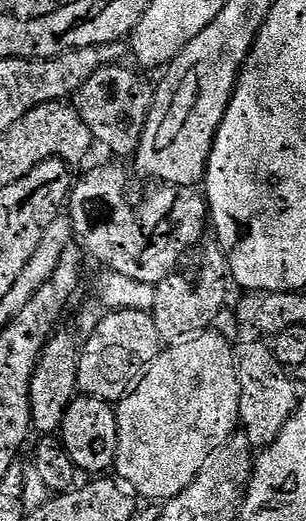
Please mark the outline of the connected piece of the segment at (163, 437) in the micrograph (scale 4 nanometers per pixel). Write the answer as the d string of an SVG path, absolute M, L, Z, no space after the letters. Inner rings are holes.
M208 329L160 350L135 386L119 400L115 412L117 453L113 471L140 500L166 501L177 497L195 480L209 453L236 434L240 426L236 358L226 337Z

